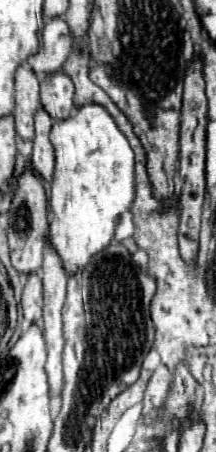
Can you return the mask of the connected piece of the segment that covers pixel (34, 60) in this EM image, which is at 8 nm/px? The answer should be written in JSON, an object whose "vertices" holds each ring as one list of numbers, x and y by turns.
{"vertices":[[53,18,53,22,45,22,39,52,31,56,27,62,35,74,55,74,63,68,69,54,71,54,69,26,65,26,63,18]]}

